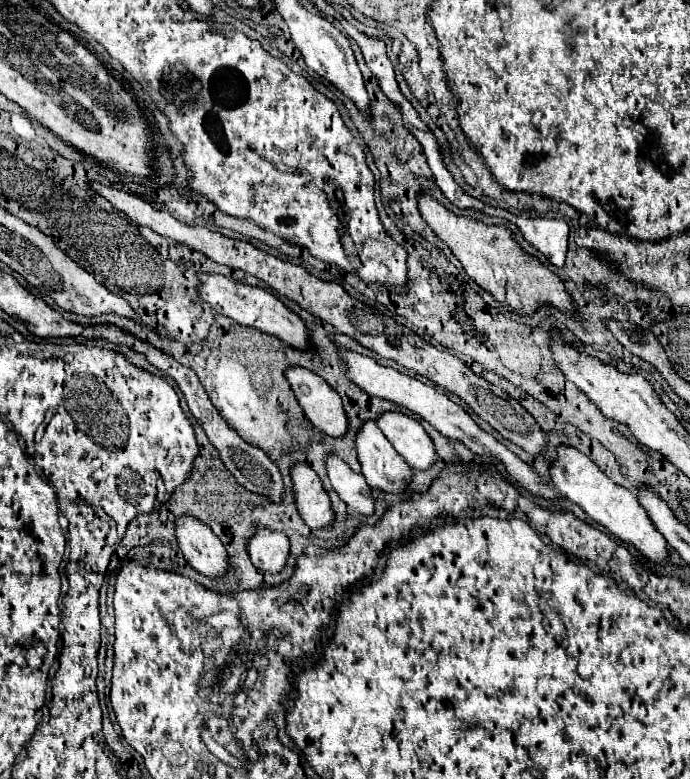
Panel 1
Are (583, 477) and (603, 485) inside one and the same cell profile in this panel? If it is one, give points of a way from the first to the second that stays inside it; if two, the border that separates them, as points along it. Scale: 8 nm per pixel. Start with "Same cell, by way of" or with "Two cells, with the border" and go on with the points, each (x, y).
Same cell, by way of (594, 480)

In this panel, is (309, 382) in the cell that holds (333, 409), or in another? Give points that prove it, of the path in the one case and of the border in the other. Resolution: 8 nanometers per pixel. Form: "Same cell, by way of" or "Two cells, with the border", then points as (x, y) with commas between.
Same cell, by way of (321, 396)

